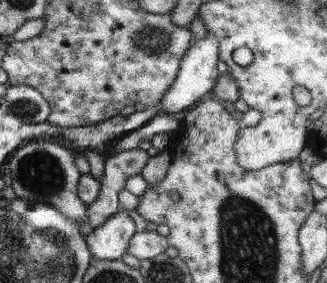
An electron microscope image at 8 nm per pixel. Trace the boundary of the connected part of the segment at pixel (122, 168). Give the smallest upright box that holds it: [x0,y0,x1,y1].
[87,148,149,228]

